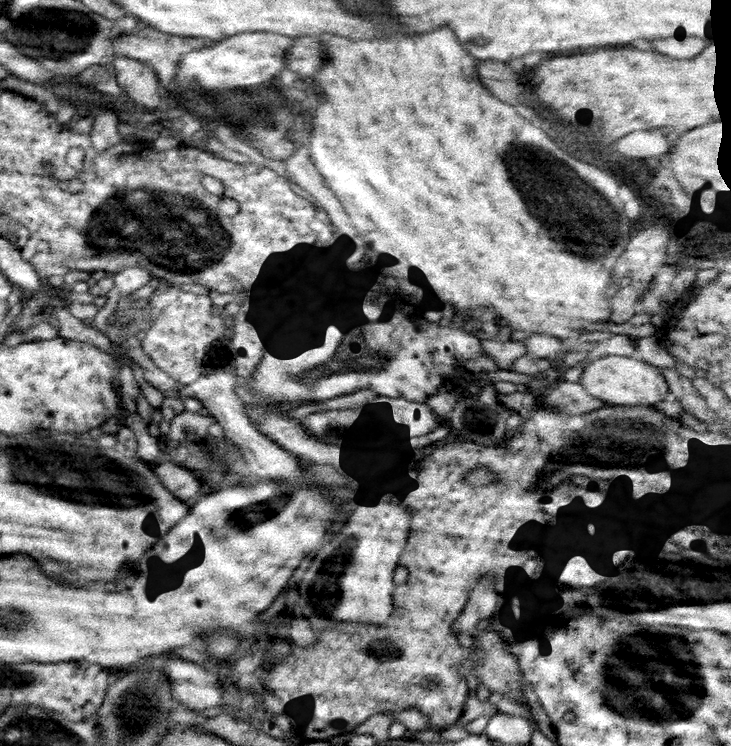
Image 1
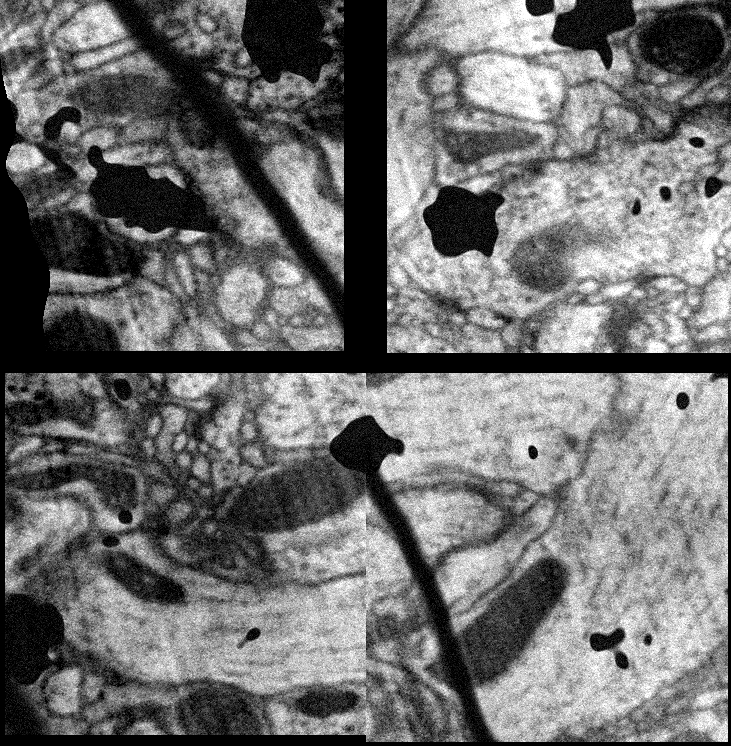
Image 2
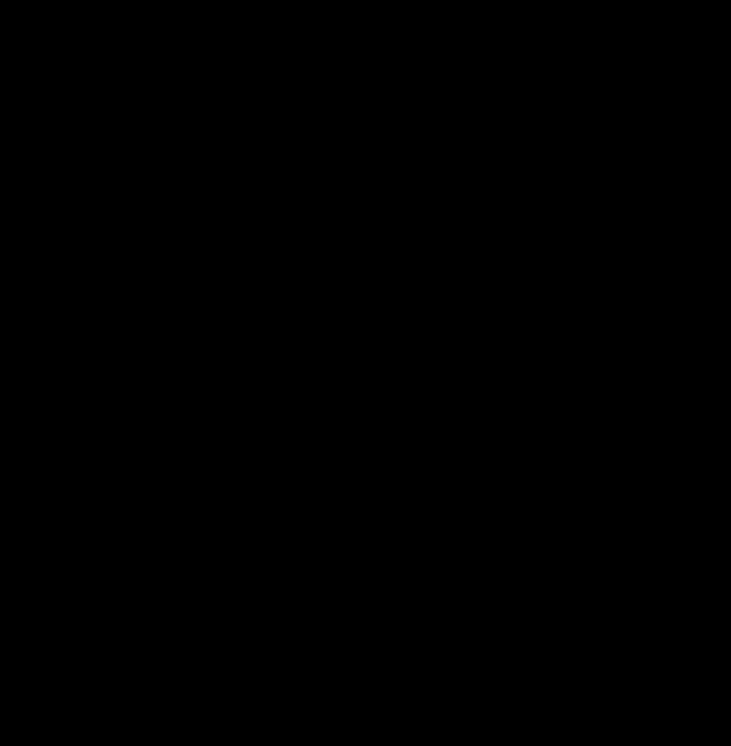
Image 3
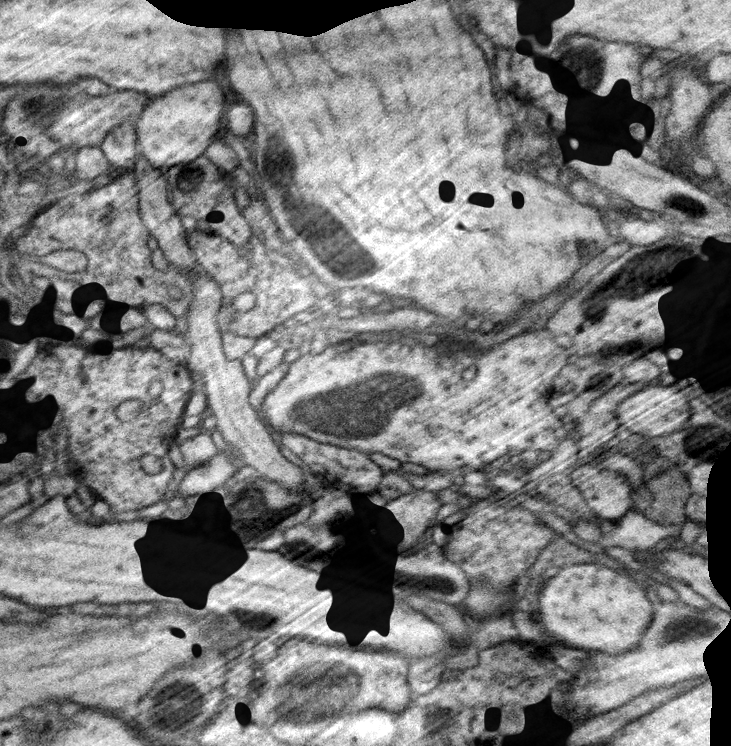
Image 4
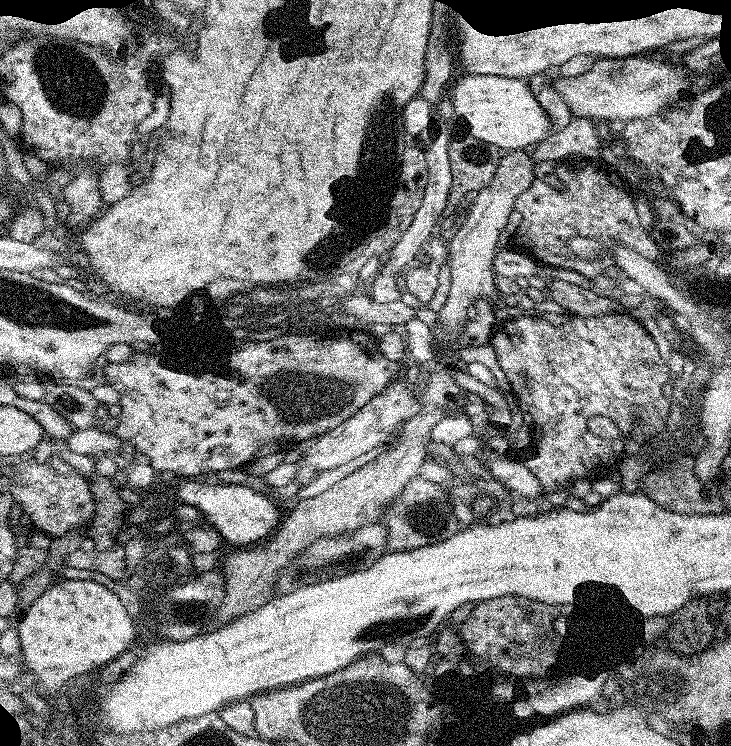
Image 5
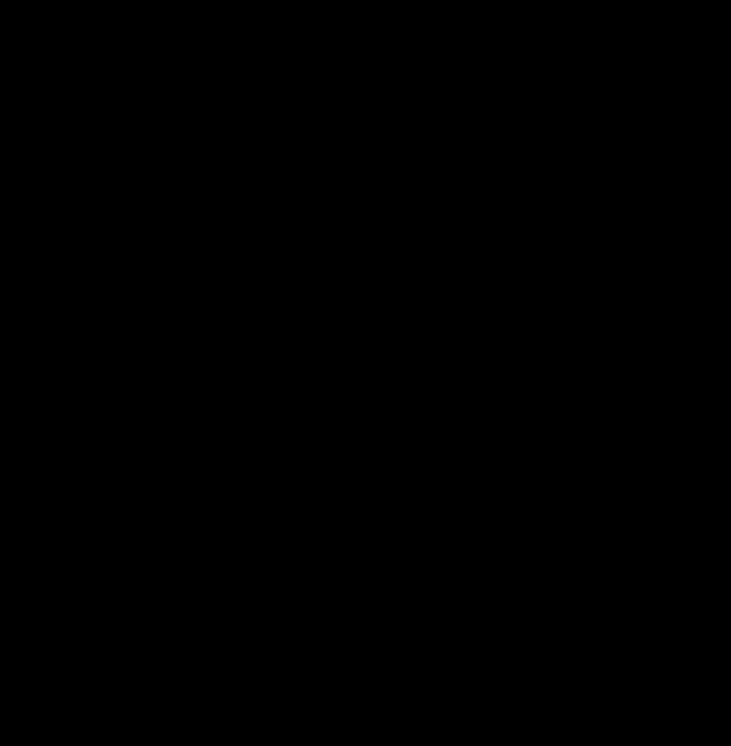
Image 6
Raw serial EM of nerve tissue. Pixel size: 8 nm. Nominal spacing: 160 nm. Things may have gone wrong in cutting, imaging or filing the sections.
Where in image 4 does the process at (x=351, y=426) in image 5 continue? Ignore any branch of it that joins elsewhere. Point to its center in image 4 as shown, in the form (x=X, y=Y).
(x=351, y=471)

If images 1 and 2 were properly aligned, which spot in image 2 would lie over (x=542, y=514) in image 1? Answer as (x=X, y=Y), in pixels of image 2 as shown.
(x=195, y=157)

